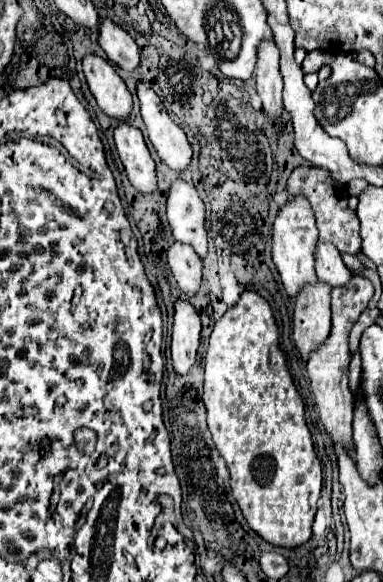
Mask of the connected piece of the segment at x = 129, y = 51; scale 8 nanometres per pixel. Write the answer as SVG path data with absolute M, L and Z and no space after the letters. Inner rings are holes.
M99 19L99 45L107 53L109 61L117 67L133 73L139 65L139 47L133 37L115 25L111 19Z

